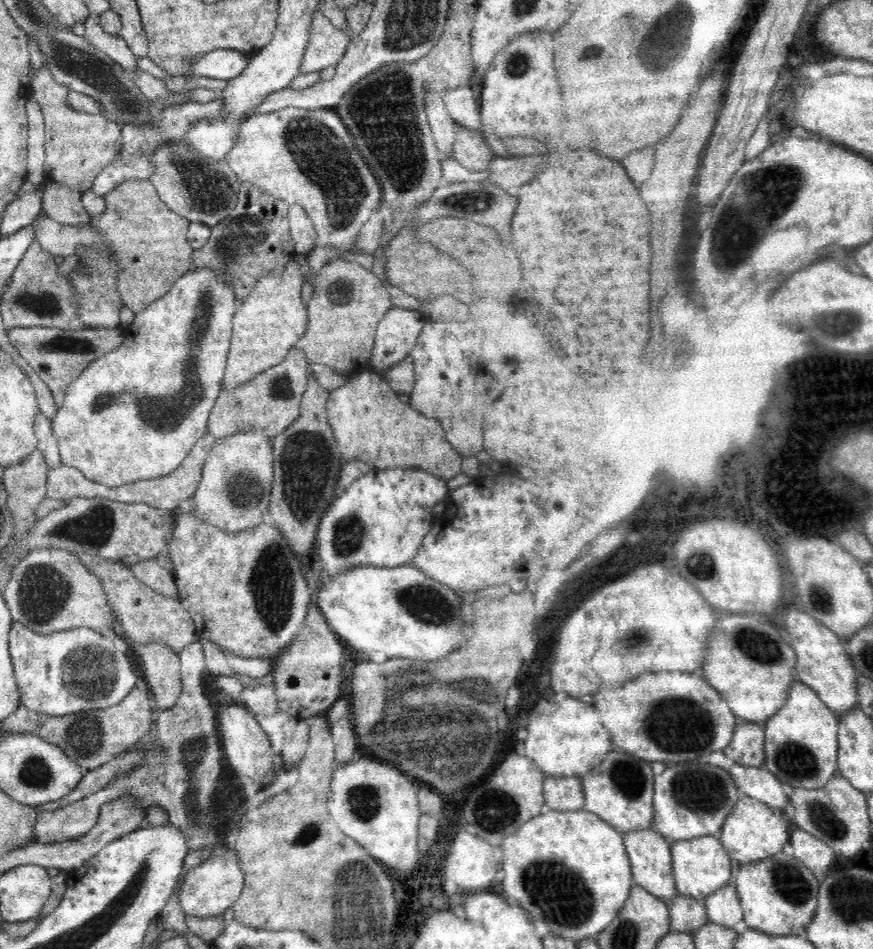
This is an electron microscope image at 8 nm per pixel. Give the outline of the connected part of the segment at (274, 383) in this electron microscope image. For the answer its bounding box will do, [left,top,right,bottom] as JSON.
[206,347,309,444]

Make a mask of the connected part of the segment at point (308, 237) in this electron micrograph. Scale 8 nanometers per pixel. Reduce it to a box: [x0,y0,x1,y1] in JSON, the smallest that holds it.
[288,205,316,256]

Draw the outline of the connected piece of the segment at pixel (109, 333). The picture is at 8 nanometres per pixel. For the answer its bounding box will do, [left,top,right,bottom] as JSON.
[7,326,124,405]

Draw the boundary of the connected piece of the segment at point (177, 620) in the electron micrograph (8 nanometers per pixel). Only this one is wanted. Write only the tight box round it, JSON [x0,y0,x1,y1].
[79,553,198,654]

